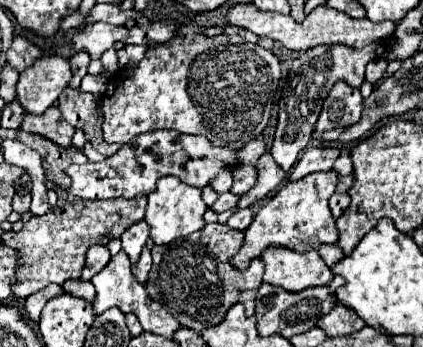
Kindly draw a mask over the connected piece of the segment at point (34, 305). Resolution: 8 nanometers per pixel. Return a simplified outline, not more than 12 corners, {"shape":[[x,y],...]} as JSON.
{"shape":[[51,284],[25,300],[29,320],[39,322],[43,306],[65,294]]}

